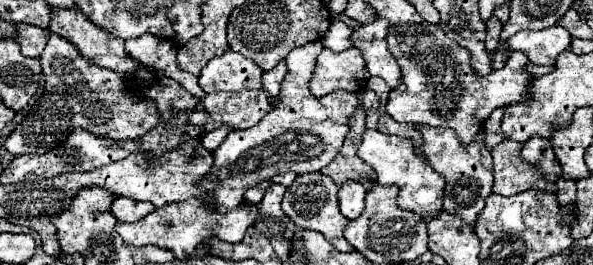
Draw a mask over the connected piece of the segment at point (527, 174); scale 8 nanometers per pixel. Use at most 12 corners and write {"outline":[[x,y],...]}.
{"outline":[[521,142],[491,150],[493,192],[535,188],[557,194],[539,170],[521,160]]}

